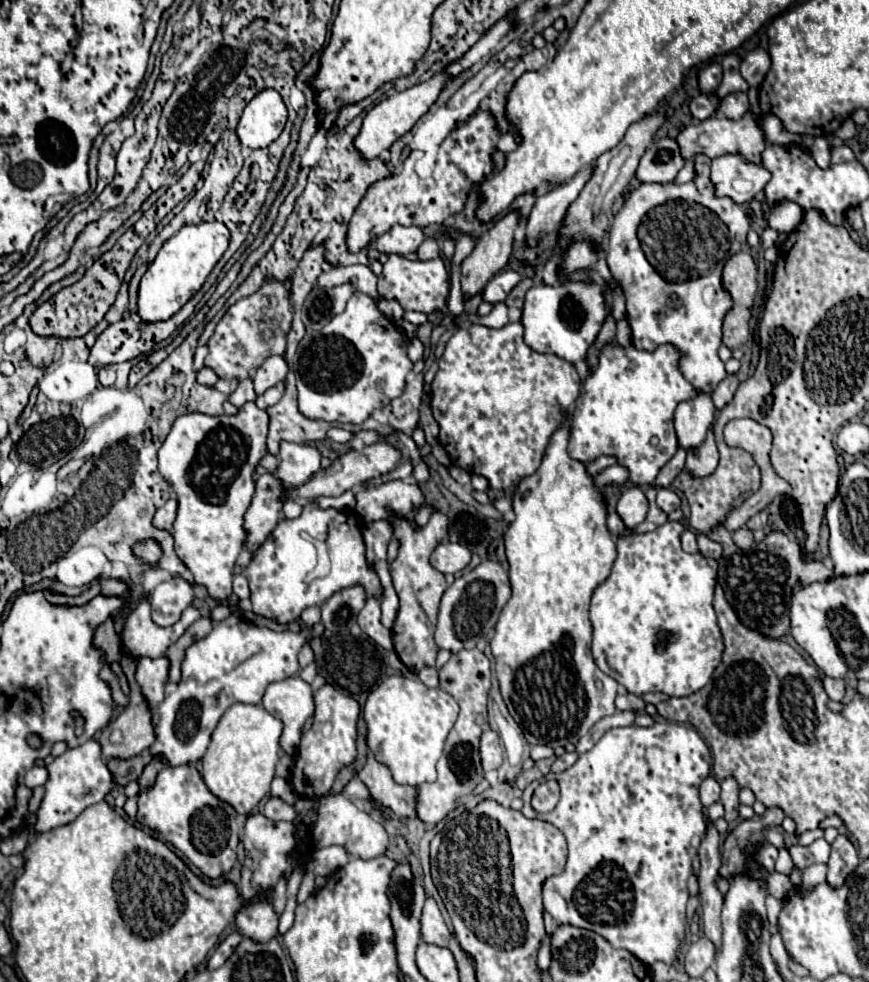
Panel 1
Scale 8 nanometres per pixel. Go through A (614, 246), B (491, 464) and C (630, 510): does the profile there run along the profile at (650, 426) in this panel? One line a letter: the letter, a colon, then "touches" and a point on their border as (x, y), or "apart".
A: touches (677, 359)
B: touches (578, 396)
C: touches (638, 485)

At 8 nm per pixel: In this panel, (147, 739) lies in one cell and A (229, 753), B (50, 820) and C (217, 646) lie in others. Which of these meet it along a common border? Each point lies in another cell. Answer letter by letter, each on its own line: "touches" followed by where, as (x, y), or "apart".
A: apart
B: touches (101, 750)
C: touches (155, 737)

